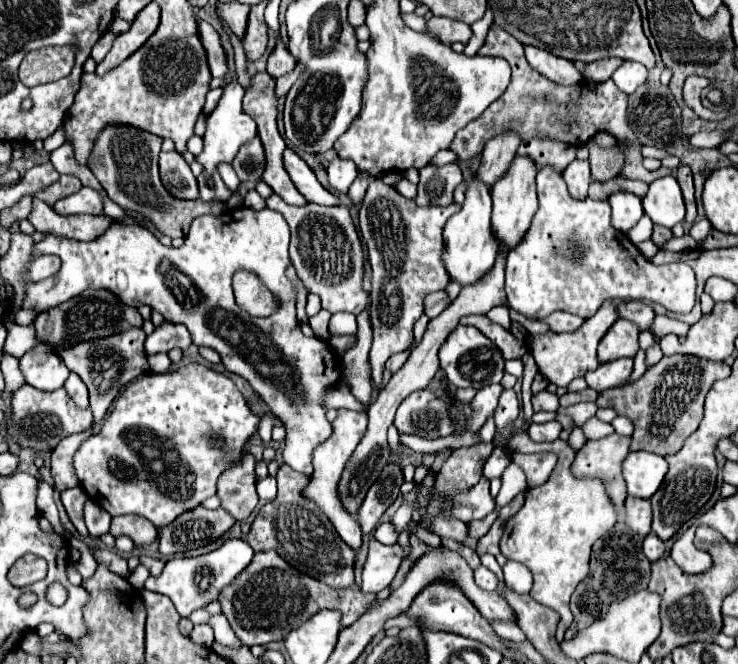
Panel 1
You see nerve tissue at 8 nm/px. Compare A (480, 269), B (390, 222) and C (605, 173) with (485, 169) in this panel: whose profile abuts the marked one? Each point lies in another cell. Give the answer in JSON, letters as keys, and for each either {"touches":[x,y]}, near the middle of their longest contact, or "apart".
{"A":{"touches":[482,181]},"B":"apart","C":"apart"}

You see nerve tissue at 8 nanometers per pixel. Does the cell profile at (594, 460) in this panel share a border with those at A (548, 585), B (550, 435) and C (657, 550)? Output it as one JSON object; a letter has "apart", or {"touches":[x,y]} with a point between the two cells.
{"A":{"touches":[596,478]},"B":"apart","C":"apart"}

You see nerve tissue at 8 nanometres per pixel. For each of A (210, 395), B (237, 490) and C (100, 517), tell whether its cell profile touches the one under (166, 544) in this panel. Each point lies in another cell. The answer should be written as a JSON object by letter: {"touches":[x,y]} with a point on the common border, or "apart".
{"A":{"touches":[179,515]},"B":{"touches":[229,513]},"C":"apart"}

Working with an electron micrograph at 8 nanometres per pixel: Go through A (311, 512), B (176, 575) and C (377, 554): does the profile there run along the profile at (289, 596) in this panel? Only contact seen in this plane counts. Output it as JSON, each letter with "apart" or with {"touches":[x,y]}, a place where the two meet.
{"A":{"touches":[302,571]},"B":{"touches":[236,575]},"C":{"touches":[367,592]}}

